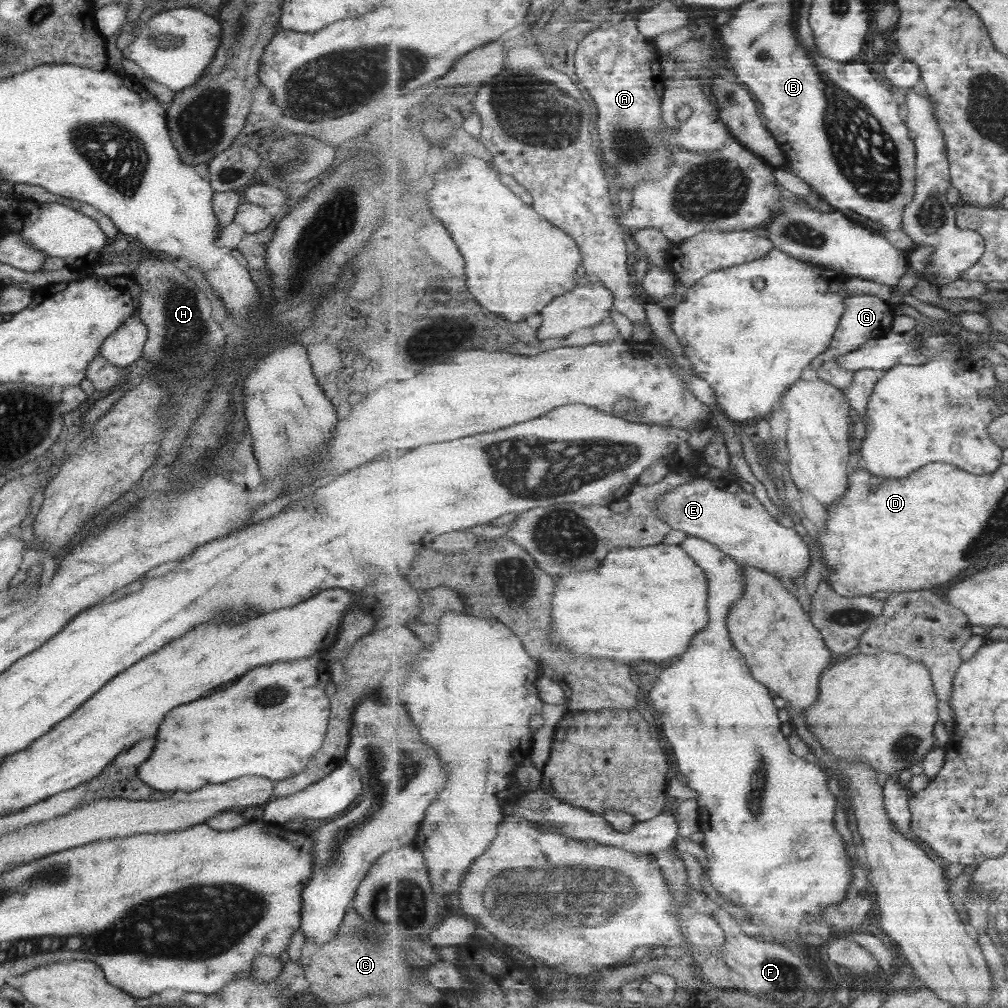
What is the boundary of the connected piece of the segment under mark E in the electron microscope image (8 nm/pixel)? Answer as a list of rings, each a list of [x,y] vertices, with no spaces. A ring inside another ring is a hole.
[[[704,476],[693,479],[689,484],[682,484],[669,491],[660,500],[660,515],[671,525],[671,529],[682,531],[687,537],[701,538],[710,541],[725,551],[729,556],[739,561],[739,564],[760,568],[761,572],[771,573],[778,578],[797,578],[807,572],[811,566],[809,558],[809,545],[797,532],[795,528],[783,526],[783,521],[777,521],[767,508],[757,500],[755,495],[743,491],[741,486],[734,481],[719,478],[717,480],[707,479]]]

